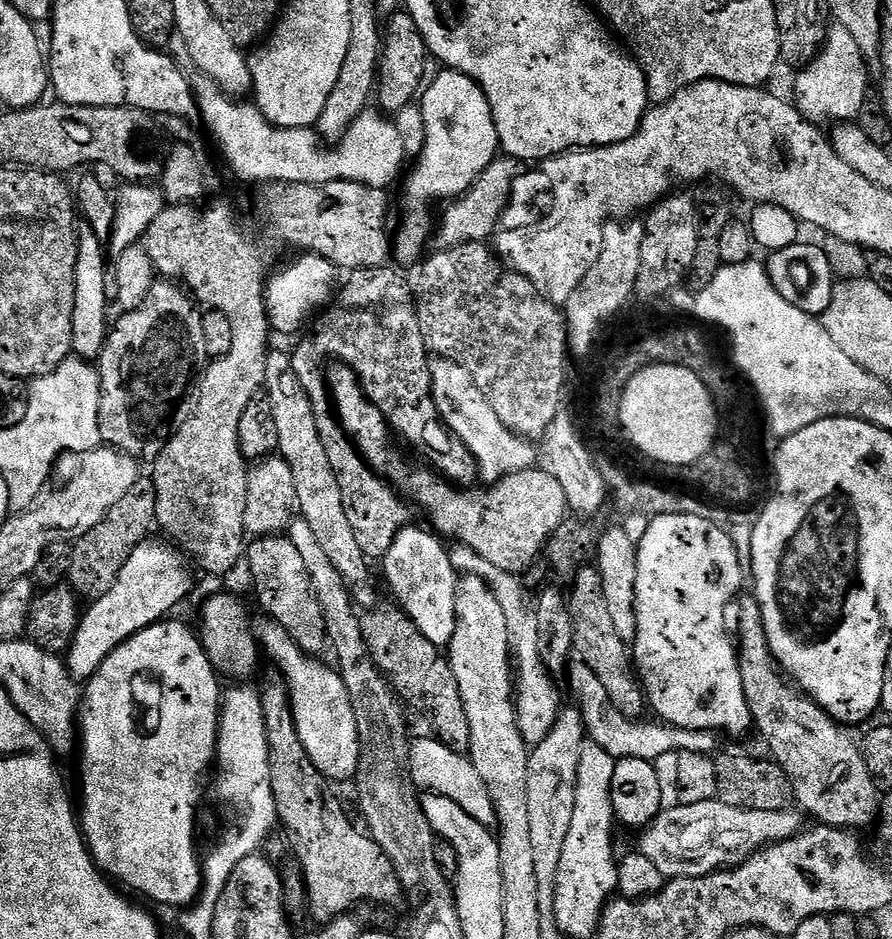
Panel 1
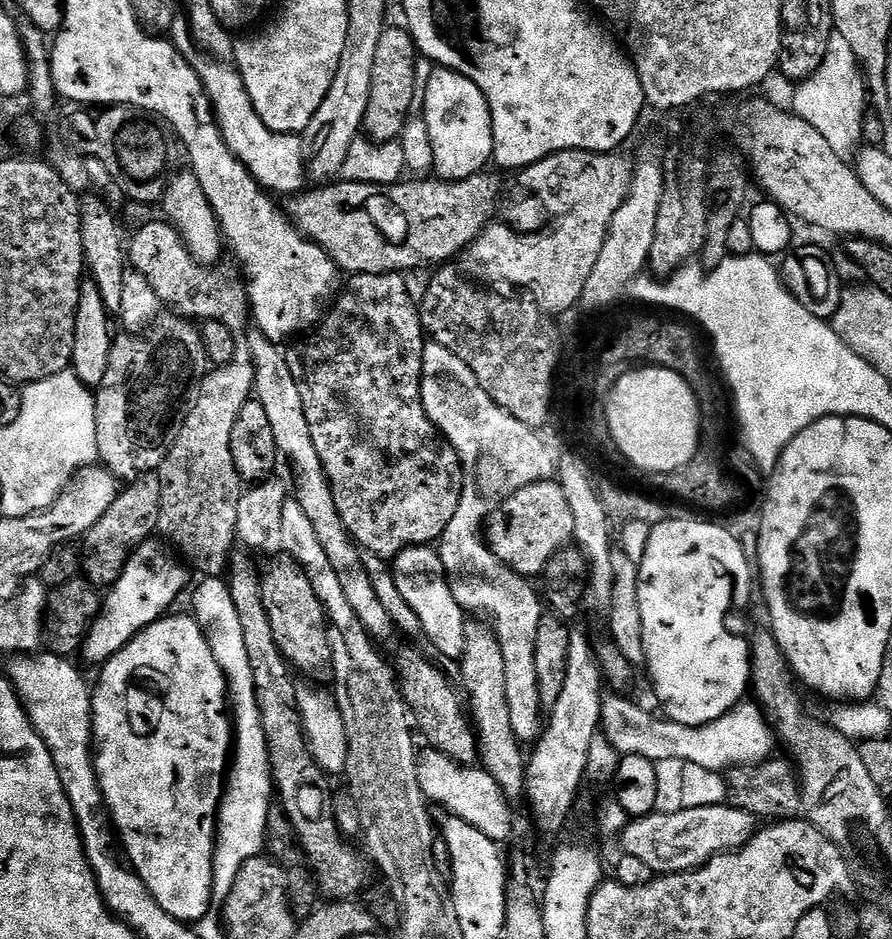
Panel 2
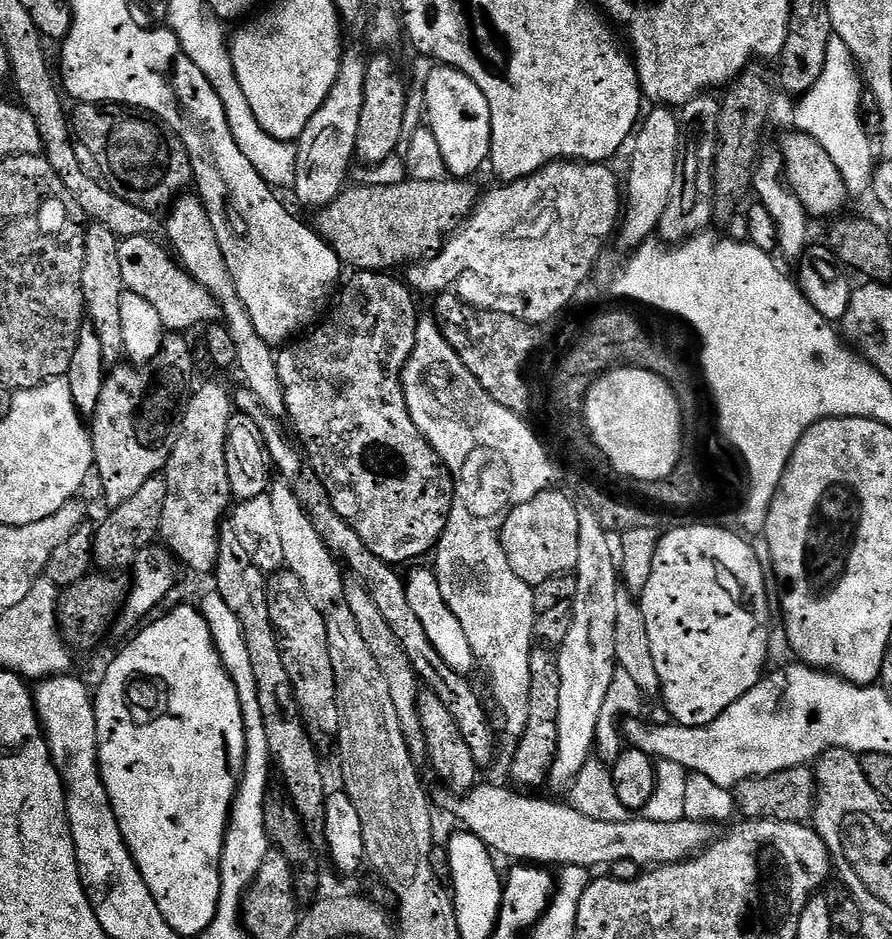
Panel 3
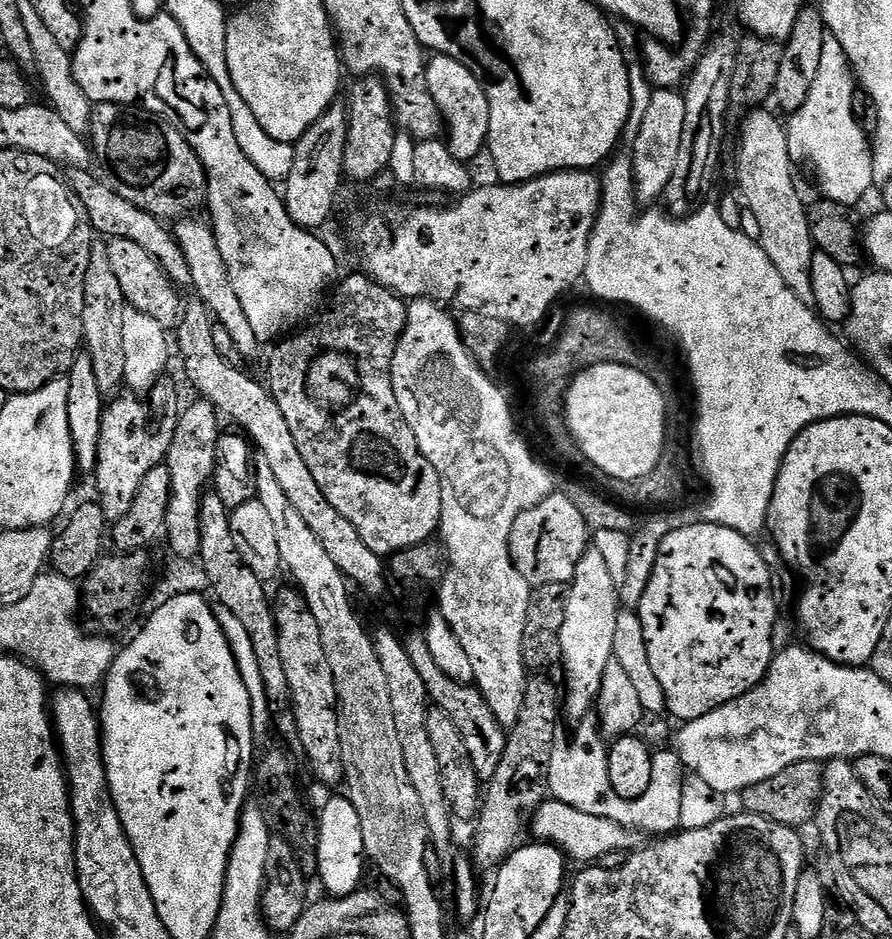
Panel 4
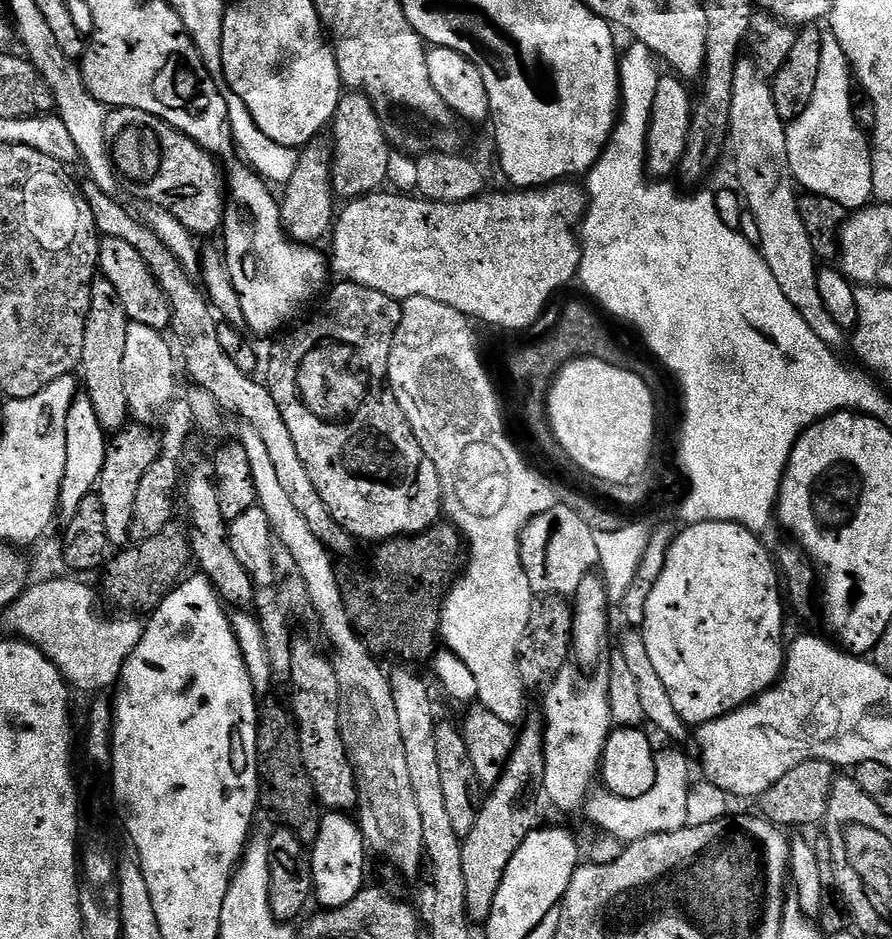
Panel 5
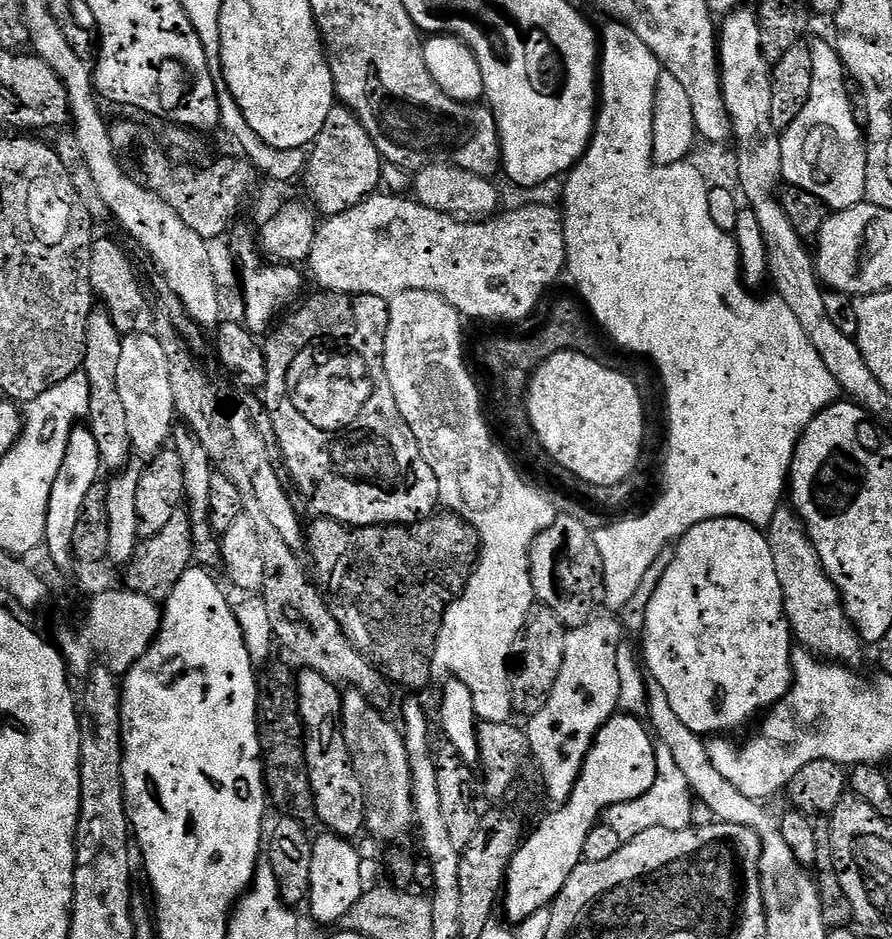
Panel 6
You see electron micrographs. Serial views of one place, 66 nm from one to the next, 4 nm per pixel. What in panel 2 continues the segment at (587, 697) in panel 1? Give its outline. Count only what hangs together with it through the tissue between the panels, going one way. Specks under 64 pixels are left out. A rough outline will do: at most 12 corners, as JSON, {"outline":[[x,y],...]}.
{"outline":[[616,696],[602,735],[621,757],[724,774],[773,759],[755,702],[695,728]]}

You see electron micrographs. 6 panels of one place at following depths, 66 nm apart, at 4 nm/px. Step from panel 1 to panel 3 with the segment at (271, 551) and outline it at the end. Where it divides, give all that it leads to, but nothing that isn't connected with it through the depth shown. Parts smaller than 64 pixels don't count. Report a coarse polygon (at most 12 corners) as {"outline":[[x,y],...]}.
{"outline":[[268,576],[280,639],[304,723],[340,730],[326,622],[302,578]]}

